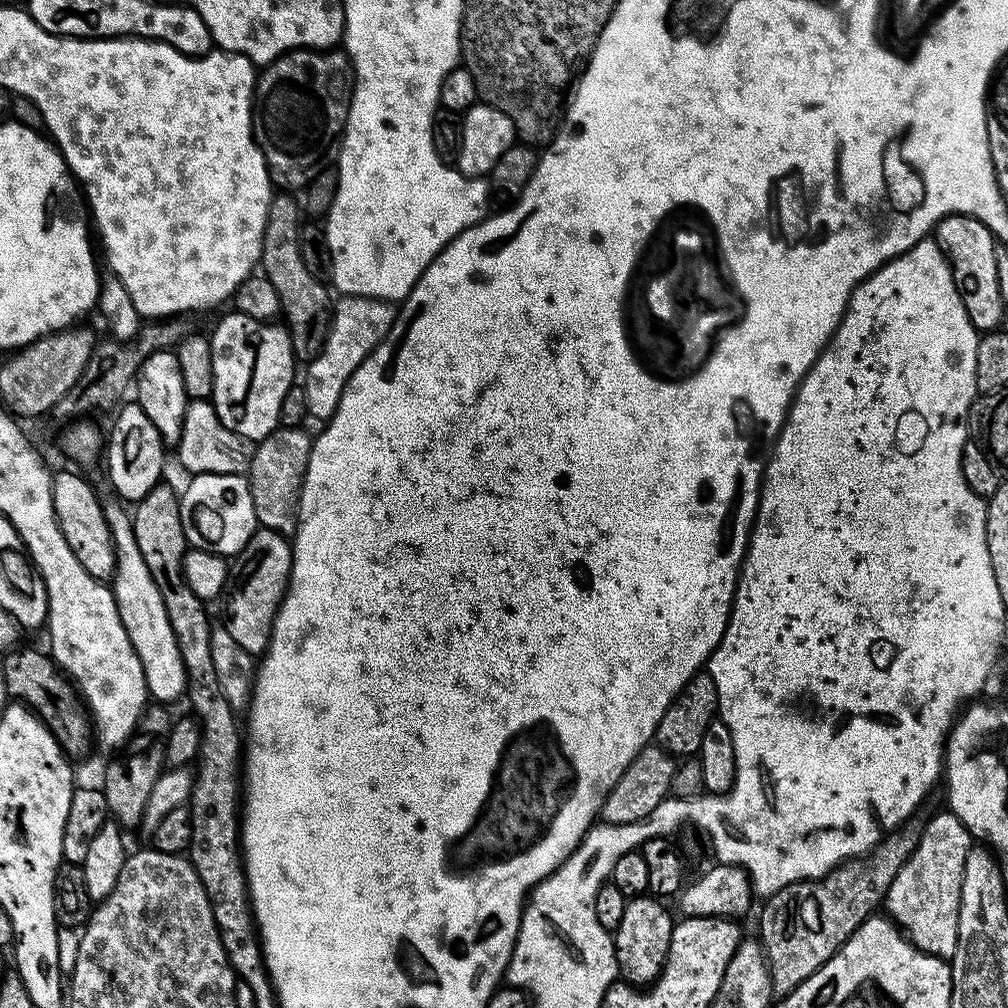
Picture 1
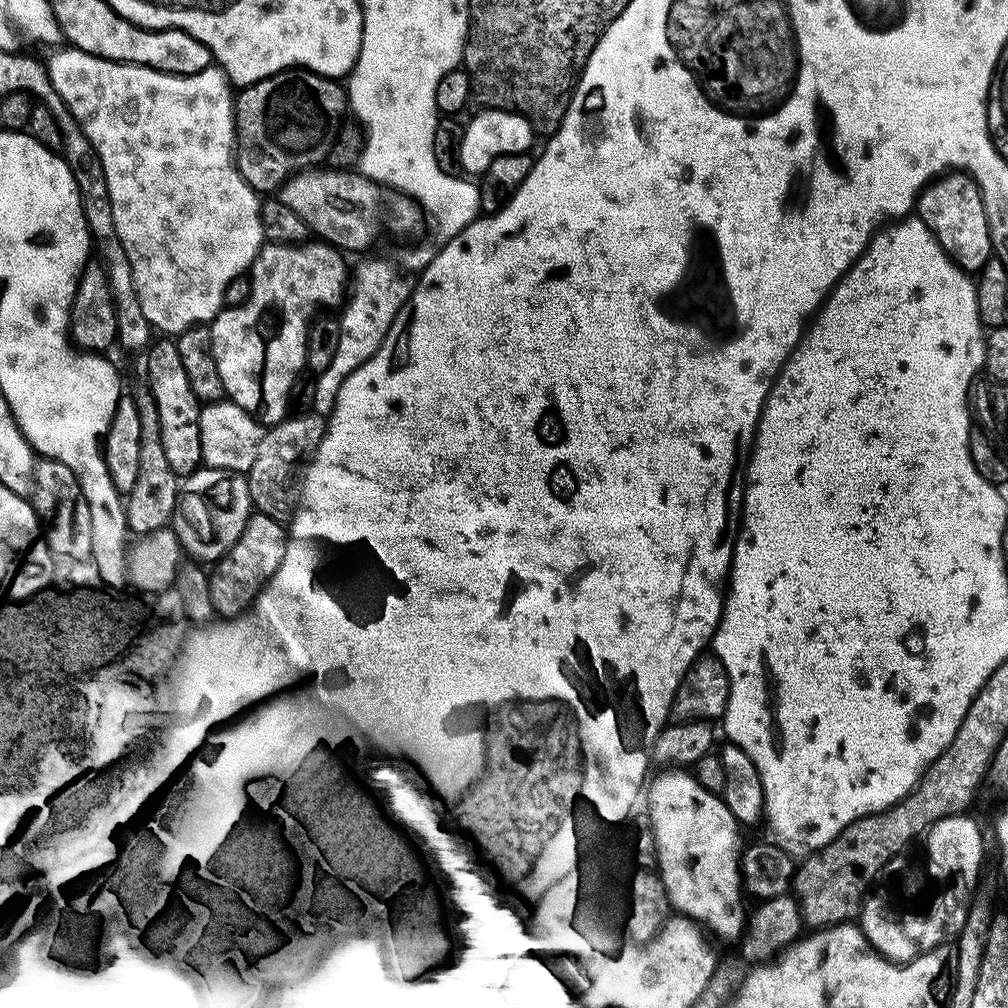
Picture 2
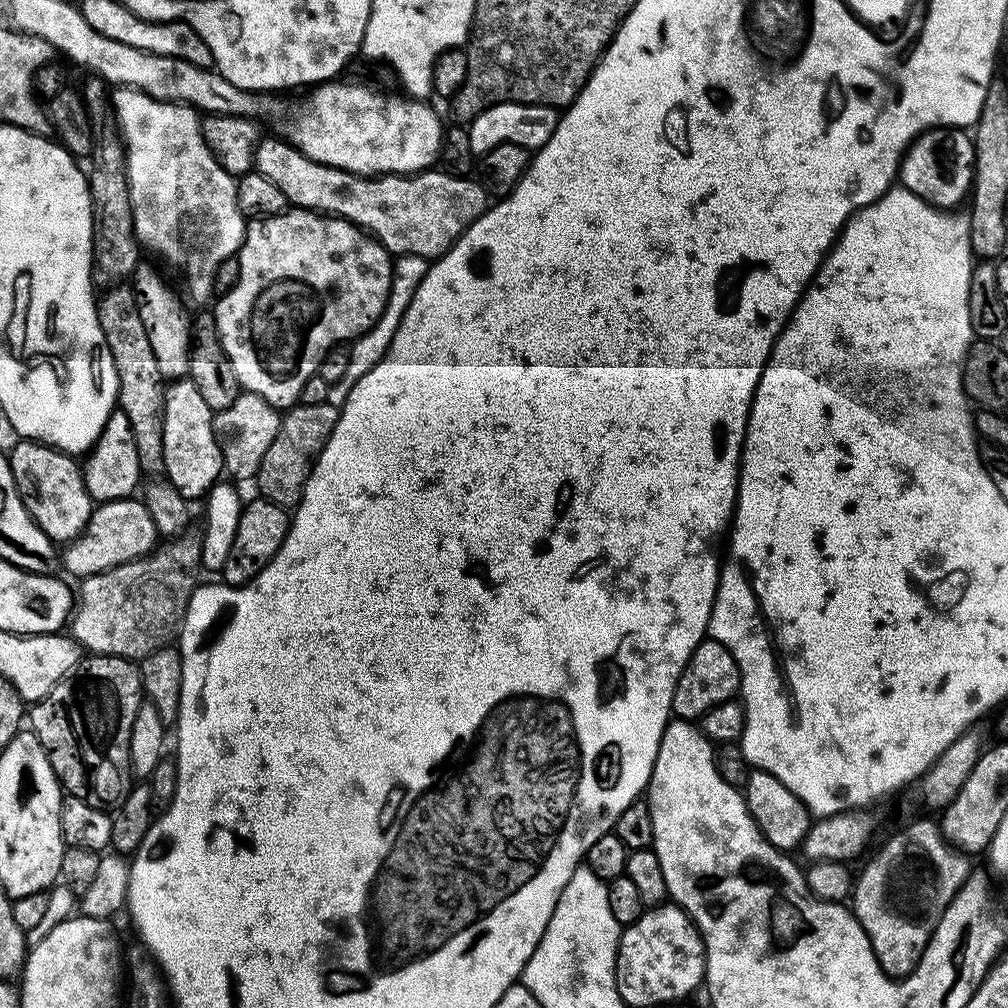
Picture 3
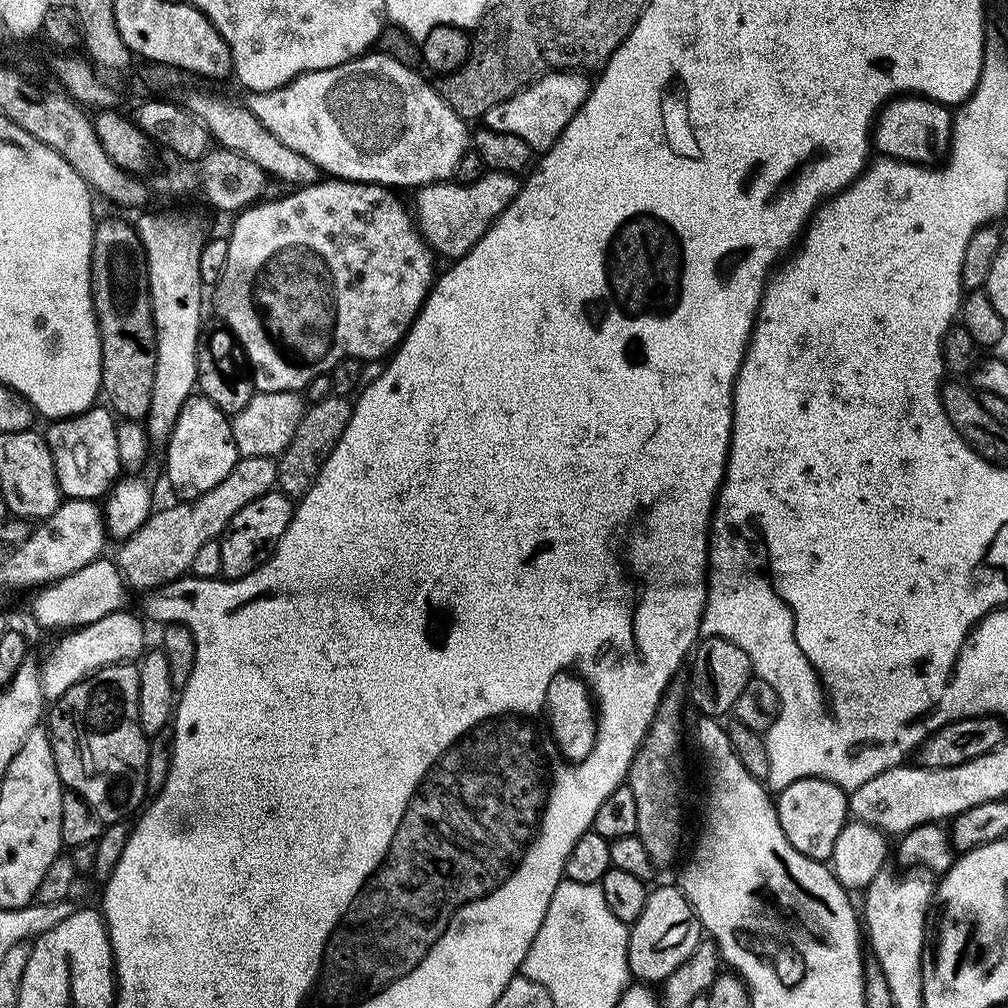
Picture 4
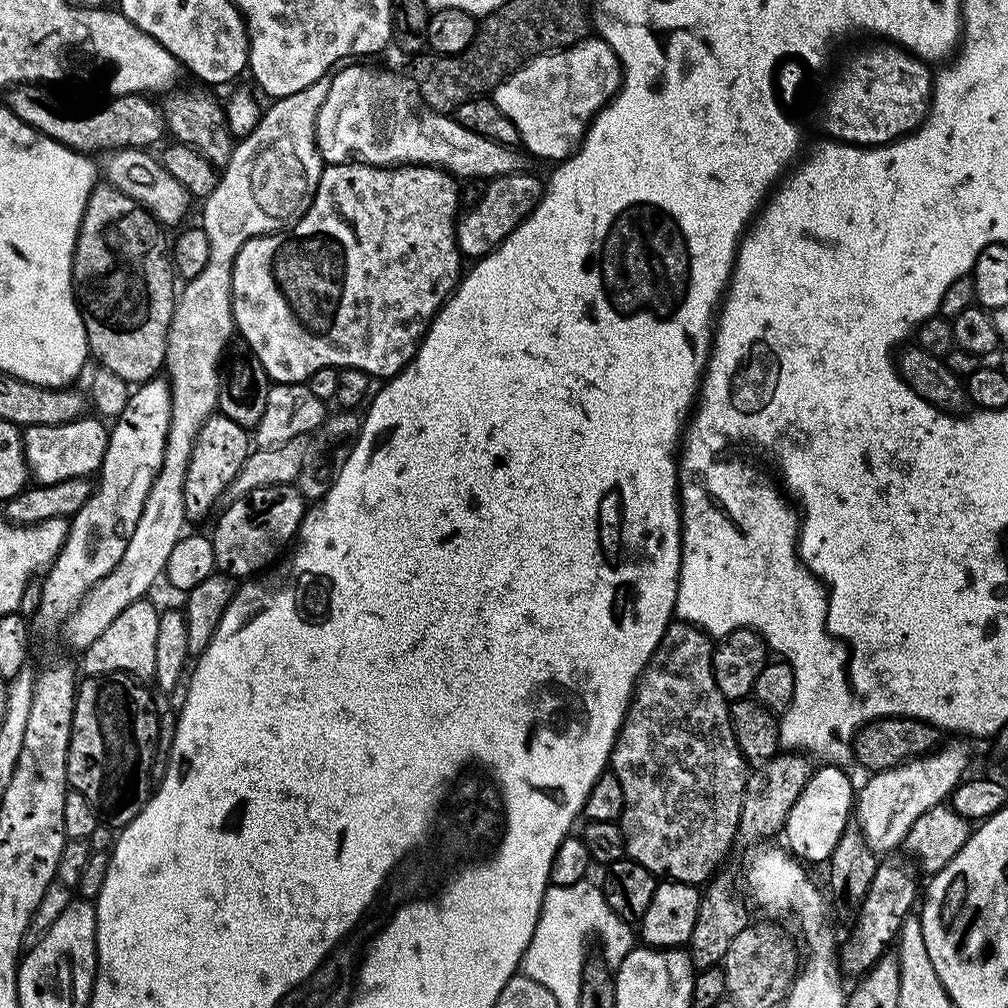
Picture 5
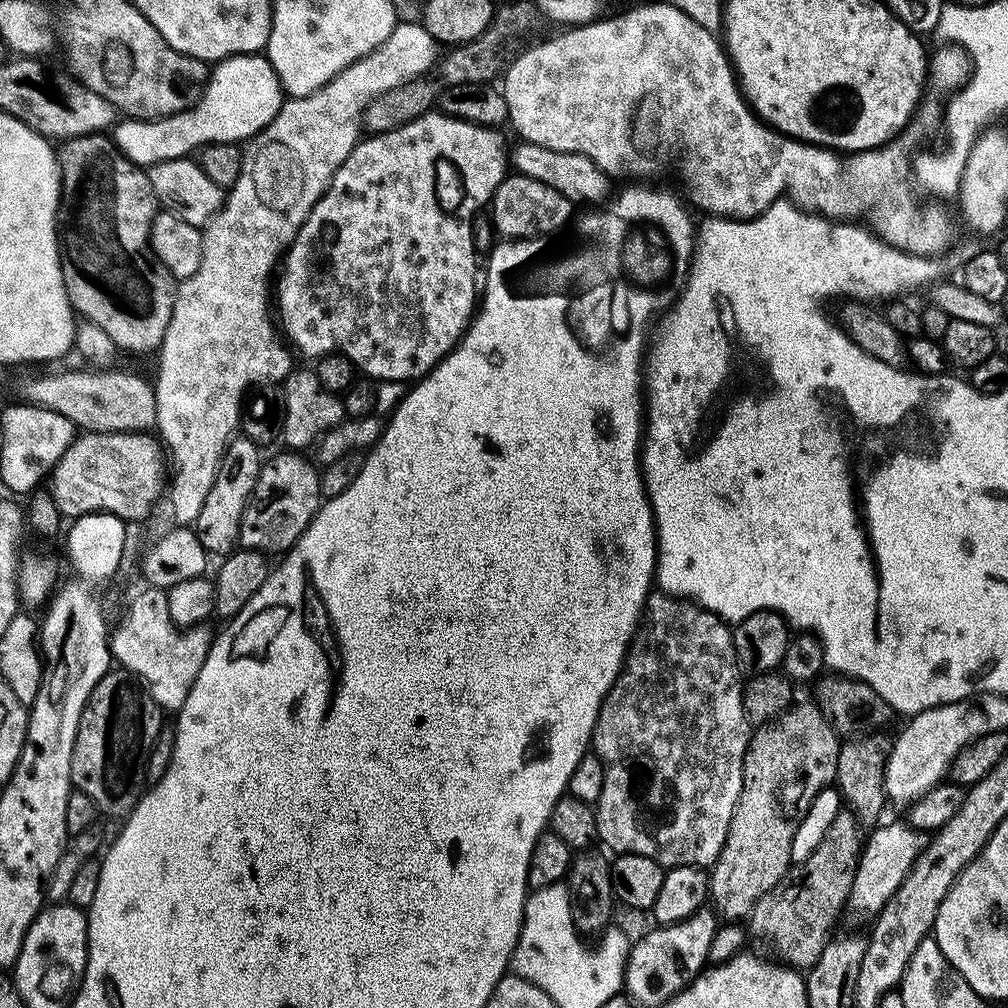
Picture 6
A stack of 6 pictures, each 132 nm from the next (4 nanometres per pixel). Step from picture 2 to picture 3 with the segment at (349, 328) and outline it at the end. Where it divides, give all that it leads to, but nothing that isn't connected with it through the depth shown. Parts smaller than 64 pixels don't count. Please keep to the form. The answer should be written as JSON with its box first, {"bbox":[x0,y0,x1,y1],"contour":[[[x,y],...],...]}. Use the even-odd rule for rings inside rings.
{"bbox":[328,254,429,408],"contour":[[[400,254],[395,257],[392,266],[390,294],[386,298],[386,306],[382,310],[378,322],[374,322],[374,326],[370,326],[370,330],[366,330],[351,341],[348,348],[350,362],[346,362],[346,371],[342,374],[342,378],[338,378],[338,382],[328,389],[328,403],[333,404],[335,408],[343,408],[346,398],[350,394],[352,387],[358,382],[358,378],[370,374],[370,370],[374,370],[374,366],[378,366],[378,362],[382,362],[382,358],[390,350],[390,346],[394,342],[394,334],[398,334],[398,326],[402,326],[402,318],[406,314],[406,310],[422,282],[422,278],[426,278],[429,263],[425,256],[405,256]]]}

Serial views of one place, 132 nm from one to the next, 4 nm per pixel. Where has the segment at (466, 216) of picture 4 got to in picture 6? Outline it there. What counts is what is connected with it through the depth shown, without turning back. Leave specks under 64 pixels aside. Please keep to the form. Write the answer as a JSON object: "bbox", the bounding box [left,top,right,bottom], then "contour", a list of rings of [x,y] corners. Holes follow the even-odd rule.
{"bbox":[490,174,573,241],"contour":[[[519,174],[506,176],[490,201],[492,227],[495,235],[505,241],[531,240],[539,236],[548,238],[551,232],[560,232],[568,223],[568,227],[573,223],[572,208],[573,201],[558,194],[558,190],[550,190],[550,186],[543,182]]]}

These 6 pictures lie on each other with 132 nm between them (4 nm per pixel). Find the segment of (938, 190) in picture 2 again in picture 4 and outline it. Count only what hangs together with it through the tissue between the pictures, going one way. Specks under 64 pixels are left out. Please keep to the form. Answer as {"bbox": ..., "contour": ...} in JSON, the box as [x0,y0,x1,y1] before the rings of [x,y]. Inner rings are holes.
{"bbox":[872,94,953,166],"contour":[[[901,94],[880,109],[874,121],[872,144],[881,157],[928,166],[947,153],[952,143],[953,119],[953,113],[936,100],[919,94]]]}

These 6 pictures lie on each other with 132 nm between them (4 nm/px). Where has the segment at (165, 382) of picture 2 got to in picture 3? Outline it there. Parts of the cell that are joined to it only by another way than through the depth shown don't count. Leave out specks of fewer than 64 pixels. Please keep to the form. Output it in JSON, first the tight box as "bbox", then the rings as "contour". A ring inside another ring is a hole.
{"bbox":[162,378,224,501],"contour":[[[190,378],[173,380],[164,389],[164,433],[162,442],[164,443],[164,470],[163,475],[168,483],[174,485],[178,494],[182,494],[185,500],[195,501],[195,496],[203,497],[213,484],[221,479],[224,472],[224,459],[220,453],[220,447],[216,441],[216,435],[212,429],[212,417],[214,413],[210,406],[206,406],[206,401],[202,394],[198,394],[198,386]]]}

